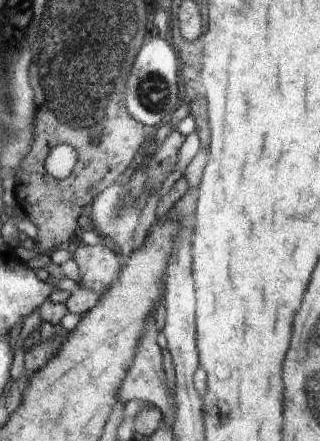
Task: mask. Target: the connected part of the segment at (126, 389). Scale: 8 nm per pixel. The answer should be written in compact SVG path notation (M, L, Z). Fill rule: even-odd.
M149 316L149 320L145 322L145 330L143 336L137 344L137 352L133 358L133 364L129 368L129 372L125 374L123 382L119 387L117 399L121 404L125 404L128 400L140 400L155 405L164 416L164 420L169 424L175 418L175 399L171 396L167 382L165 382L165 372L163 372L163 356L161 355L162 349L157 343L157 336L159 332L155 326L155 319Z

